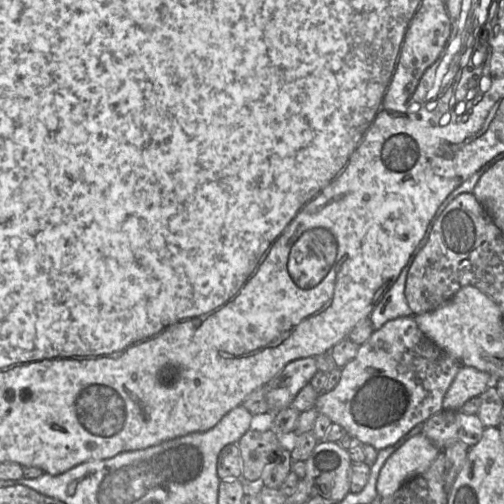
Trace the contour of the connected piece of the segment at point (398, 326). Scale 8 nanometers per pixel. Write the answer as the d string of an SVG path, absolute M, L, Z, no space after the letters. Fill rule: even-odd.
M413 316L398 317L373 331L370 338L359 346L355 358L342 368L337 386L319 394L314 406L319 414L342 426L360 444L369 444L379 451L394 445L413 427L443 410L444 396L461 366L420 330Z

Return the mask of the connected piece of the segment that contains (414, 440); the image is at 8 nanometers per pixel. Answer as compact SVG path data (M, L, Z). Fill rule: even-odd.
M422 433L410 438L381 468L377 481L378 496L391 496L407 481L425 472L440 451L441 449Z

